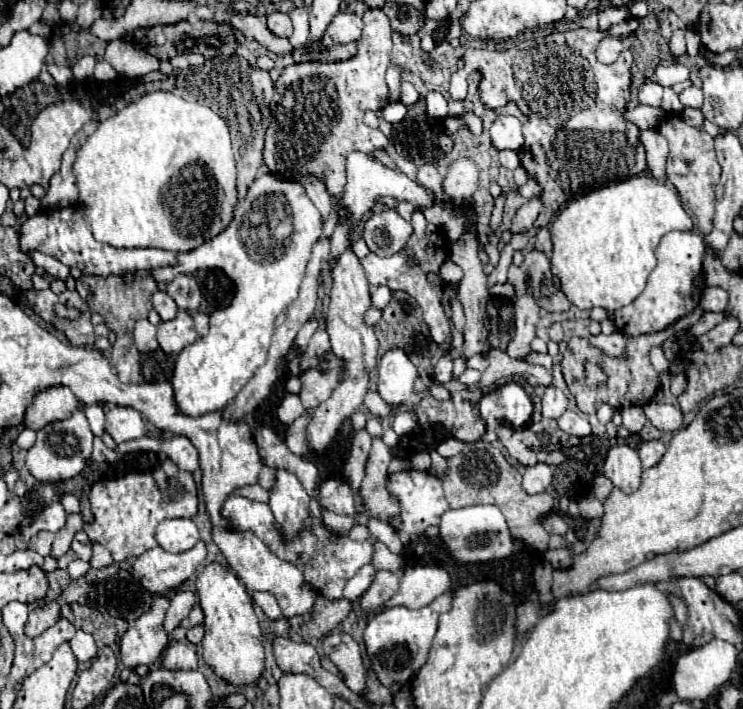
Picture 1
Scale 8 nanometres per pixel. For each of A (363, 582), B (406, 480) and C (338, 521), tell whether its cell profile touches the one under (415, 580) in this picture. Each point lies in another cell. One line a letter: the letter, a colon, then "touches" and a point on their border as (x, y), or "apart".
A: apart
B: apart
C: apart

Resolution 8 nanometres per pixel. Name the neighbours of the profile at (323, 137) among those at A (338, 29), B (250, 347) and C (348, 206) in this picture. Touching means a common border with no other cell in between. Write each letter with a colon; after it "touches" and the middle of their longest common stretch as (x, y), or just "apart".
A: touches (361, 29)
B: touches (285, 174)
C: touches (345, 174)

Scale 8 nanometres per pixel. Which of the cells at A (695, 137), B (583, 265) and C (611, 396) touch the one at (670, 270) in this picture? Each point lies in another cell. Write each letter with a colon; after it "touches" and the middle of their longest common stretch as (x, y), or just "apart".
A: touches (698, 232)
B: touches (654, 266)
C: touches (665, 327)

